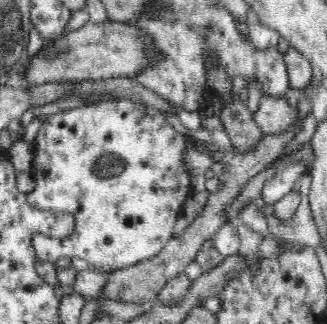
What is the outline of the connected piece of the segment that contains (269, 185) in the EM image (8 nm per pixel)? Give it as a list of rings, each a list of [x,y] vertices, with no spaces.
[[[291,162],[284,168],[281,168],[270,180],[264,183],[260,196],[266,204],[277,203],[284,198],[296,184],[298,178],[304,176],[306,172],[306,163]]]

